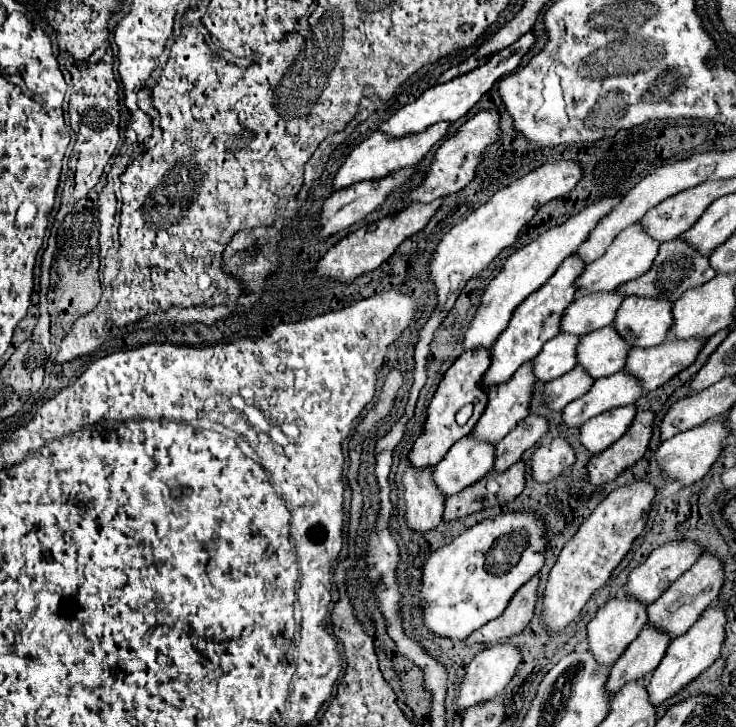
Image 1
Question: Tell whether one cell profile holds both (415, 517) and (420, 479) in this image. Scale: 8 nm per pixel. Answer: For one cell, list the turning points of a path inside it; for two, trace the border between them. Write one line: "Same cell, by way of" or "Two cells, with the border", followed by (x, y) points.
Same cell, by way of (429, 496)

